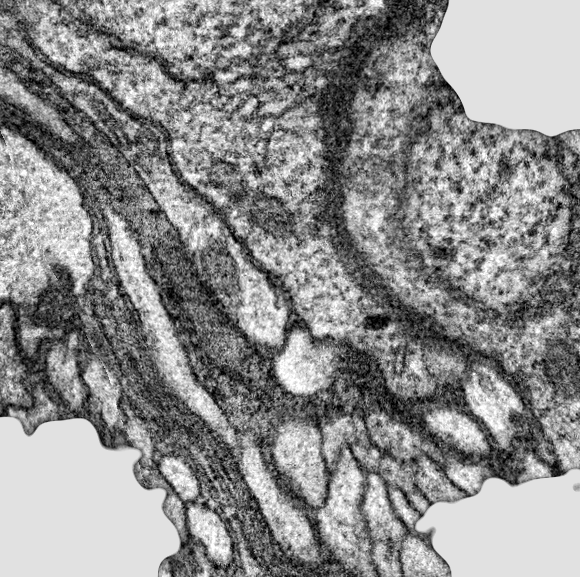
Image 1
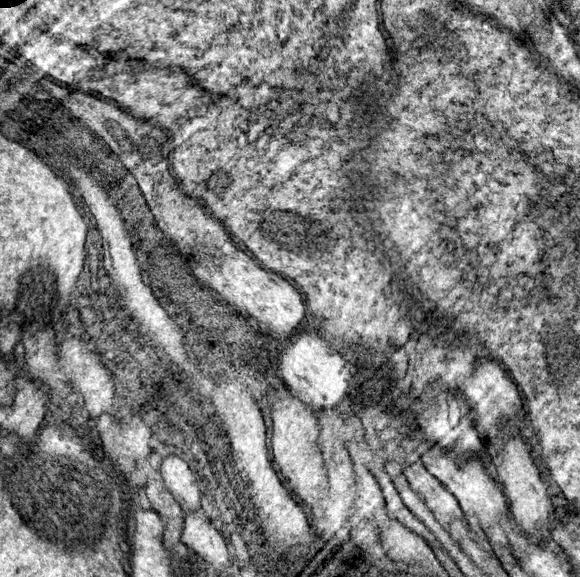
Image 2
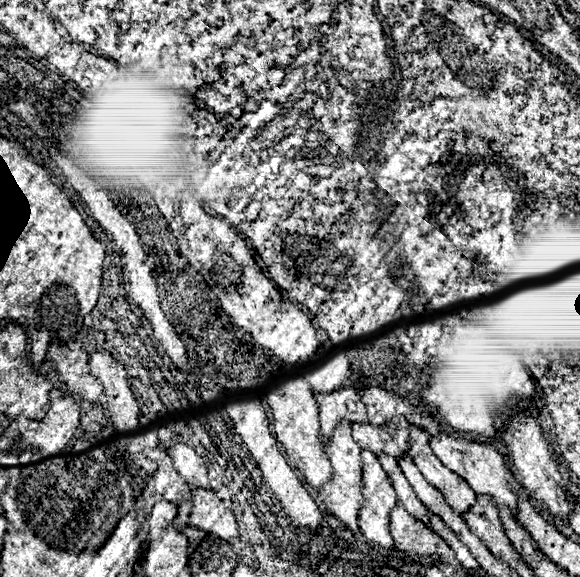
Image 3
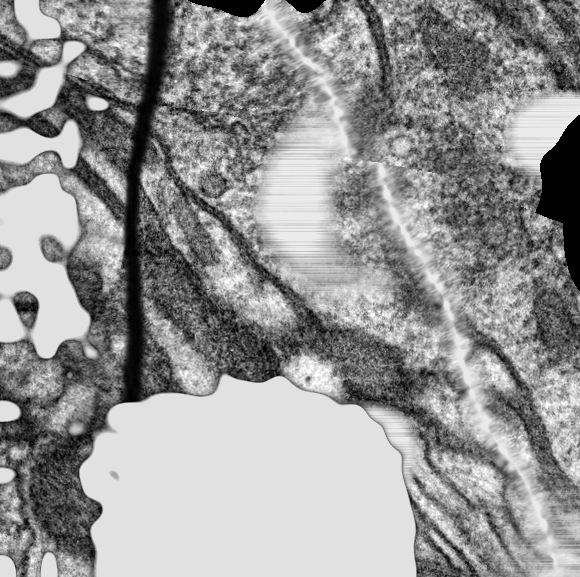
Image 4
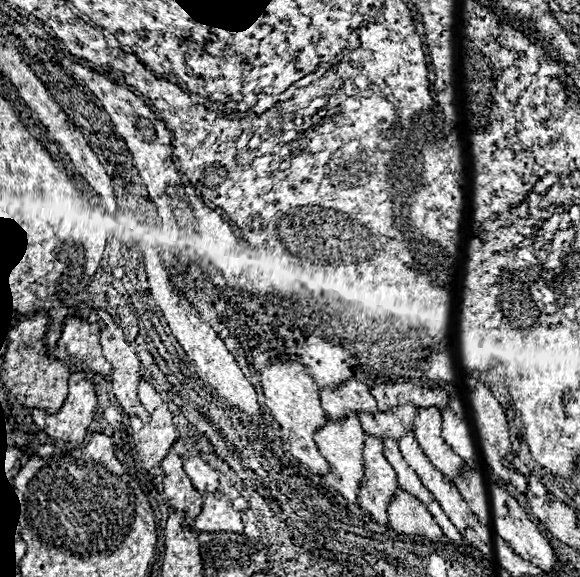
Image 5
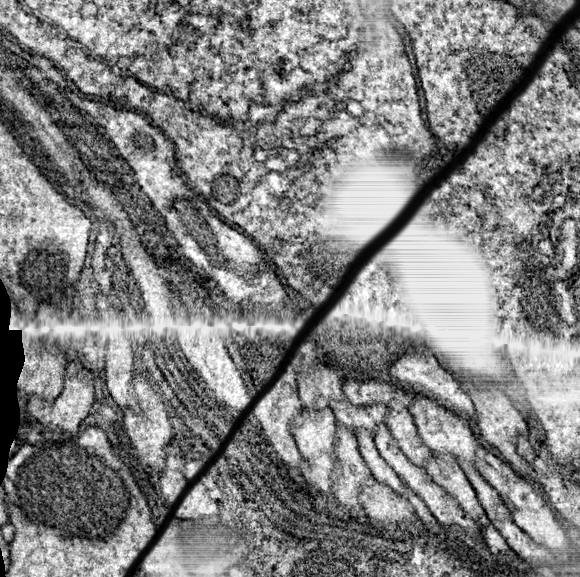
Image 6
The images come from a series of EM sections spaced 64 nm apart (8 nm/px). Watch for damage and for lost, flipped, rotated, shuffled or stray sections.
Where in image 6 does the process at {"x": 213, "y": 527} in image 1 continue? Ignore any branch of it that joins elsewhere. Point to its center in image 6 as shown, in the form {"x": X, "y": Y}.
{"x": 194, "y": 501}

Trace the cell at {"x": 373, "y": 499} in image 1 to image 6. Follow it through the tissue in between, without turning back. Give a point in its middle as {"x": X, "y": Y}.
{"x": 349, "y": 474}

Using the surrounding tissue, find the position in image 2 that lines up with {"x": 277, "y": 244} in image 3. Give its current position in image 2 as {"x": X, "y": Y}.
{"x": 254, "y": 221}

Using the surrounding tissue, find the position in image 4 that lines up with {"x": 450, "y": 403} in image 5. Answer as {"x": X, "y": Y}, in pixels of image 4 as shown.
{"x": 432, "y": 429}

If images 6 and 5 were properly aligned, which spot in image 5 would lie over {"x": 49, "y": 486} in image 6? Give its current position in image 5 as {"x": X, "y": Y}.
{"x": 58, "y": 499}

